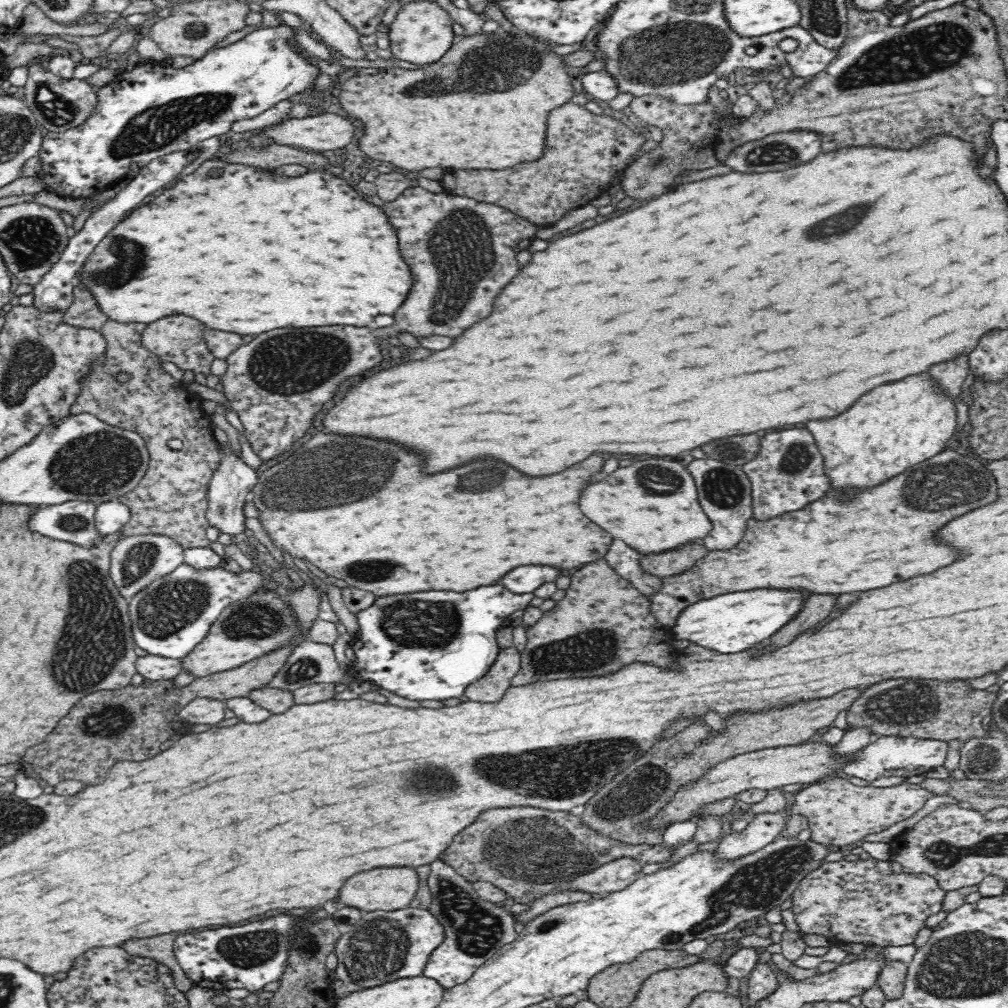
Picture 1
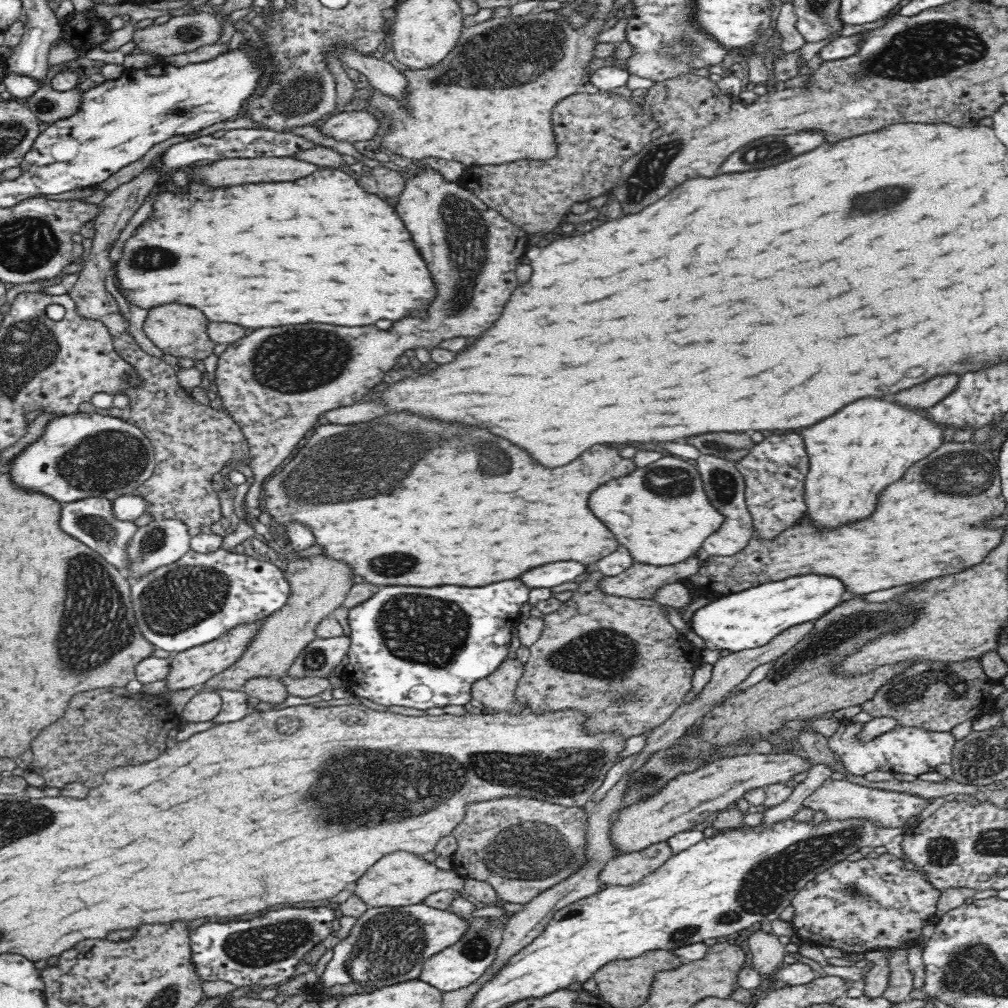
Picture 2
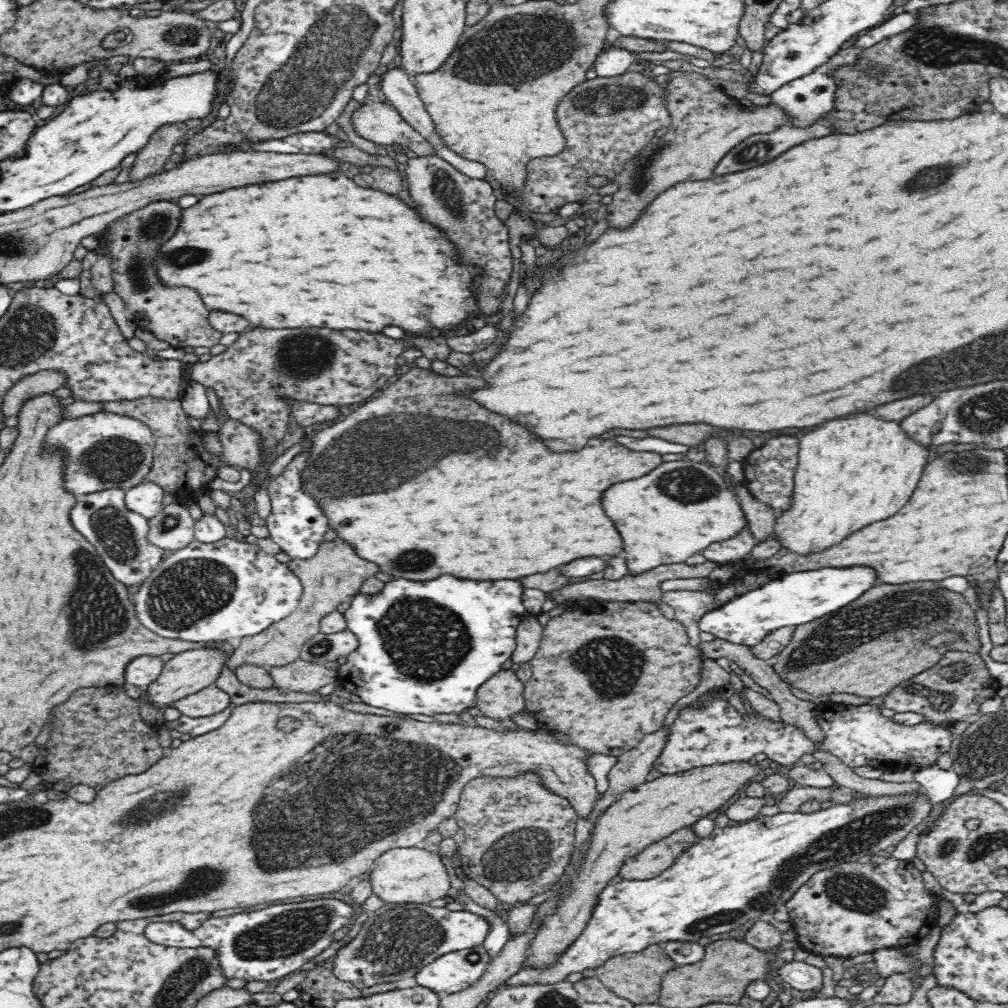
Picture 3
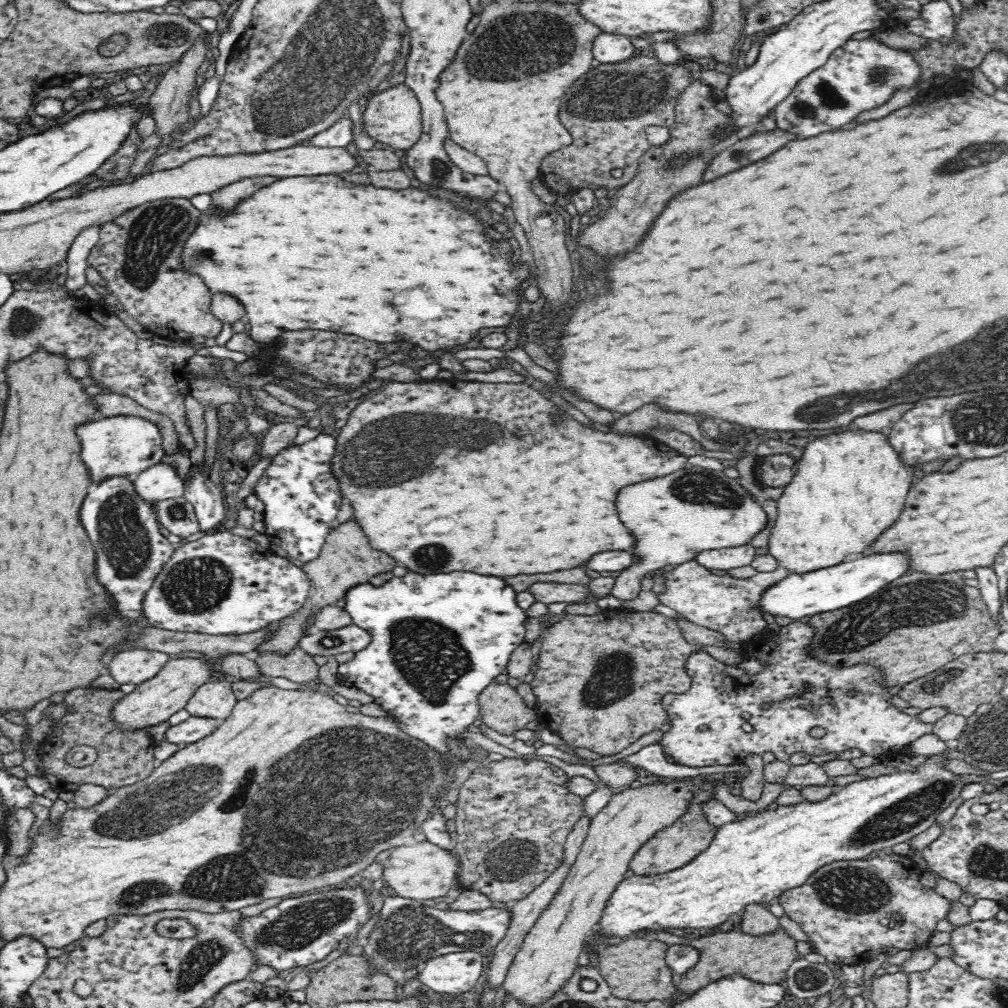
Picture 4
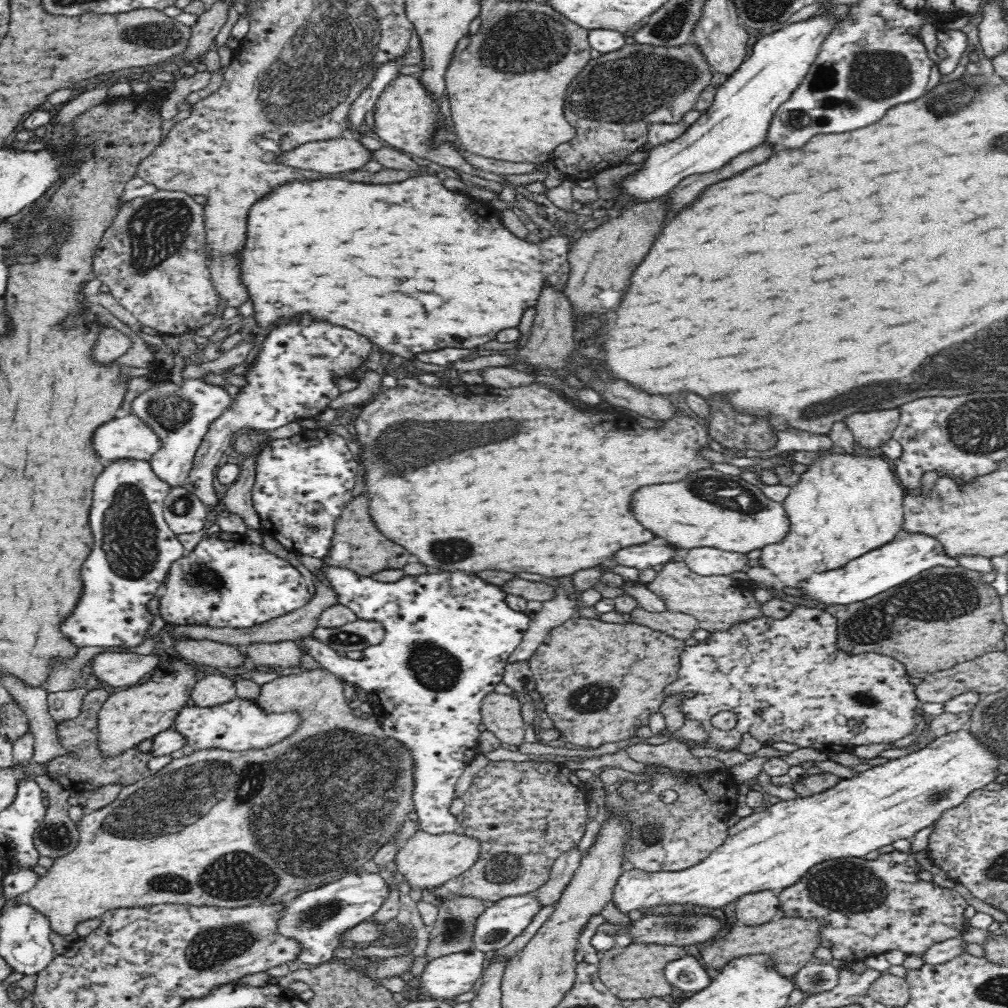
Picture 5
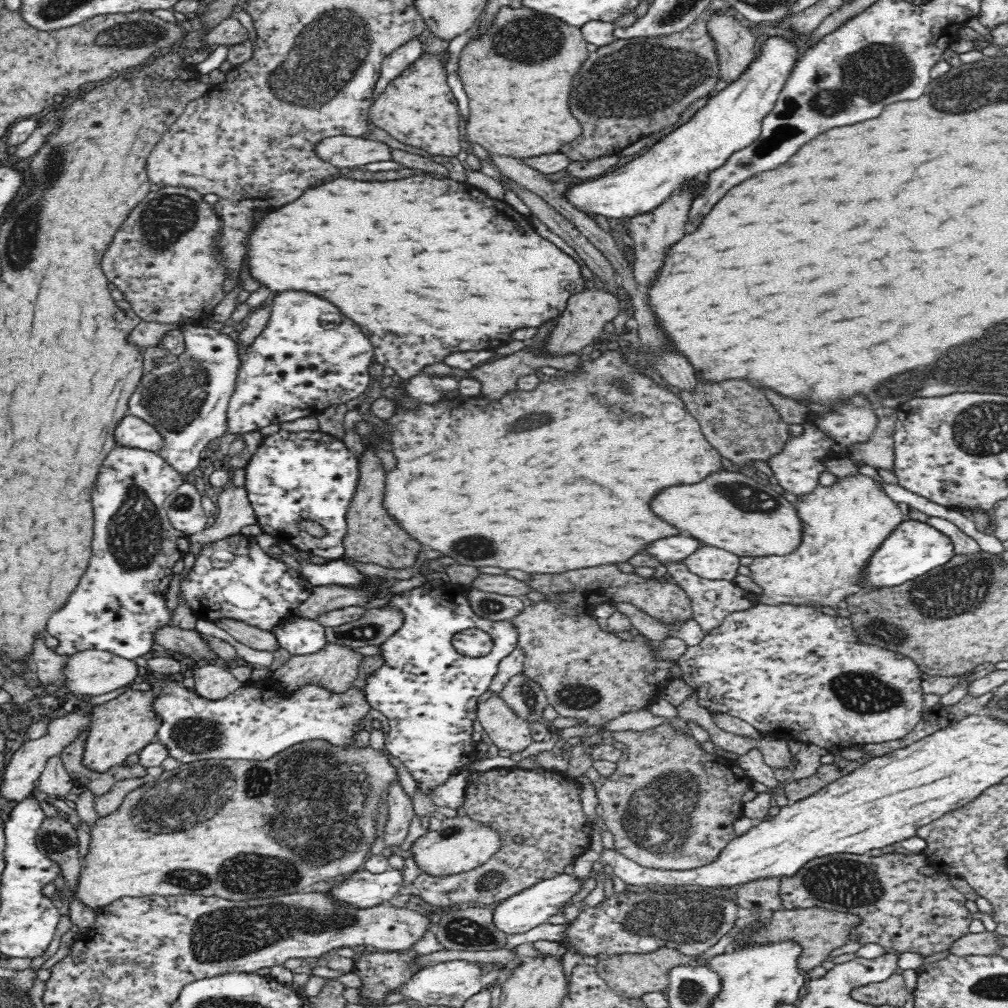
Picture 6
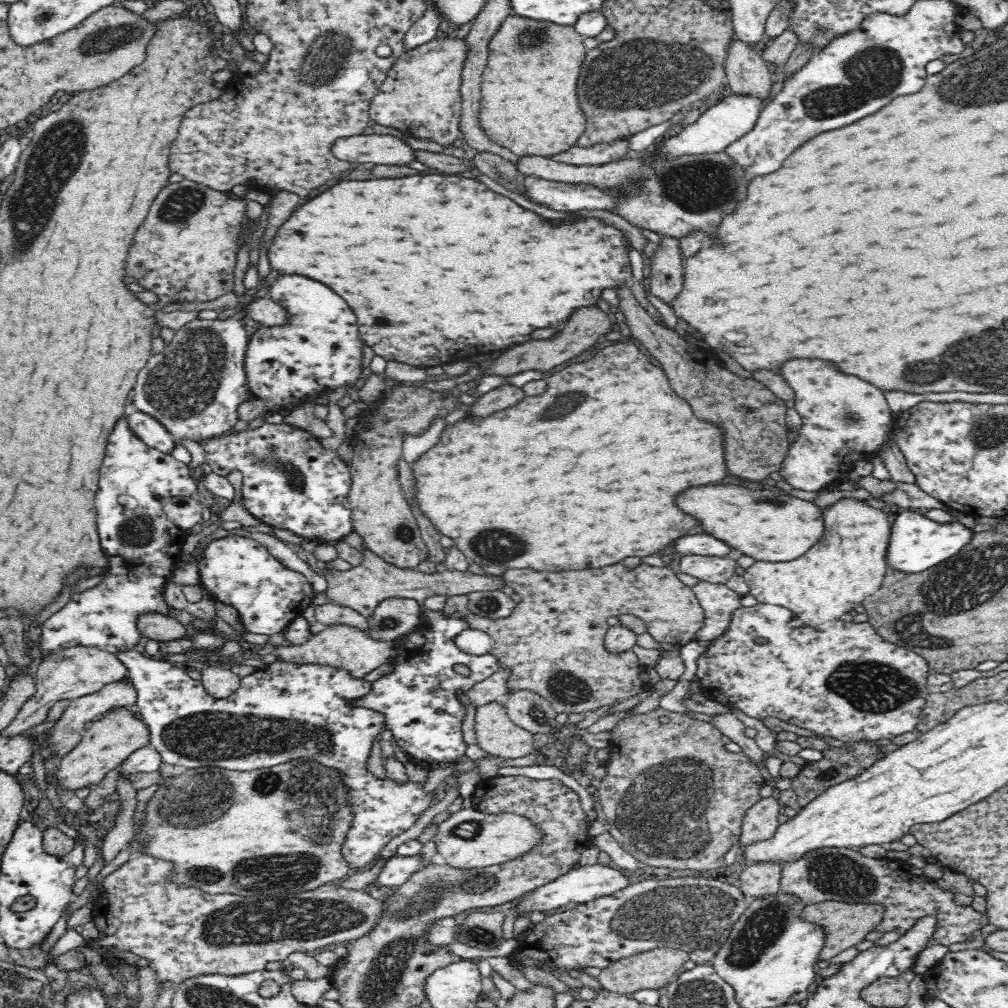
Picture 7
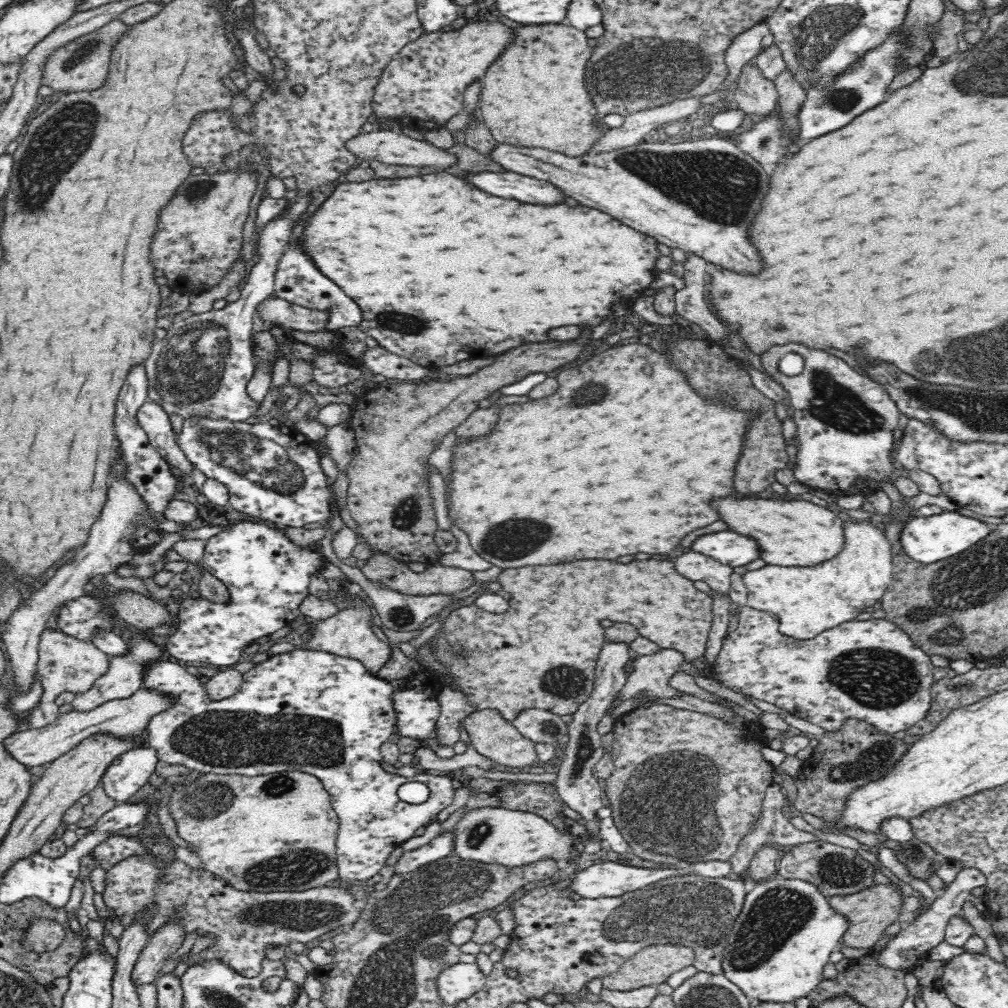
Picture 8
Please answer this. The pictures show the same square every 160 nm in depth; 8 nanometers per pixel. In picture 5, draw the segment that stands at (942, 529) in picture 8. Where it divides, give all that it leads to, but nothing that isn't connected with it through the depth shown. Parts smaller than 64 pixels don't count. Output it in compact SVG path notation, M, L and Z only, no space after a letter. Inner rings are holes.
M902 534L895 541L876 548L858 559L850 560L844 567L816 572L810 578L804 580L795 594L808 601L826 605L845 605L852 602L860 602L866 598L872 598L888 588L894 588L896 584L902 584L934 567L958 568L958 560L948 558L942 550L942 546L932 536L924 534Z

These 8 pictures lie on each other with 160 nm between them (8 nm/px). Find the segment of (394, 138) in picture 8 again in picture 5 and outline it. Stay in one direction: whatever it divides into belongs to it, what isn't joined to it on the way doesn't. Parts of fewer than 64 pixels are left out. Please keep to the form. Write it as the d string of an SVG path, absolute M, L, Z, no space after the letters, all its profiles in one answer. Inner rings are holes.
M338 137L301 144L280 156L276 162L282 162L292 168L314 170L322 174L336 174L346 170L358 170L370 160L370 153L355 137Z

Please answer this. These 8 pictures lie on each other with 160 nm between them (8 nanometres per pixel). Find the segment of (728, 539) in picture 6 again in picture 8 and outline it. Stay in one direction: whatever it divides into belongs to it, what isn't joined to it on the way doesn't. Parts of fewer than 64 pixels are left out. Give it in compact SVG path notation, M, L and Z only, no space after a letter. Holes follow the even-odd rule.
M722 498L714 500L714 508L720 520L728 524L728 530L752 538L760 548L760 559L766 565L812 567L834 559L845 546L843 522L828 507L806 500L775 498Z

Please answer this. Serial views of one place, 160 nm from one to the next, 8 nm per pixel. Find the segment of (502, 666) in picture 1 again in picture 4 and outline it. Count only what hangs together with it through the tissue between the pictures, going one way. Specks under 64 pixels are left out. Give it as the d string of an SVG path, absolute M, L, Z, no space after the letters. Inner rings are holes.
M494 680L488 684L479 695L478 704L483 723L500 734L512 735L512 732L524 728L528 722L535 719L534 708L528 707L526 701L509 683L498 683Z

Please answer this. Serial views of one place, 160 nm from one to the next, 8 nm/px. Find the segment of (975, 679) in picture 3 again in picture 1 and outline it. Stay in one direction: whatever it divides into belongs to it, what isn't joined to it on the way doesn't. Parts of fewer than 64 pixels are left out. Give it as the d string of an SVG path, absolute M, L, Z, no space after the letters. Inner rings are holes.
M888 680L858 696L846 710L849 728L870 729L875 737L898 736L916 739L932 739L966 742L985 736L982 720L990 715L990 704L995 700L994 692L974 691L968 682L924 682L924 680Z

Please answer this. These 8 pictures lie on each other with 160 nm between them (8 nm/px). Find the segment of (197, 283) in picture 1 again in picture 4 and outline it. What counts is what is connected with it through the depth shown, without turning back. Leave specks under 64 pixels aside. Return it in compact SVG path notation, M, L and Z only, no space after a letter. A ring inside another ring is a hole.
M308 176L308 178L282 178L272 182L266 188L260 188L254 196L246 198L230 212L212 210L208 214L206 224L198 224L194 236L184 243L182 254L182 268L190 268L190 272L198 274L212 294L224 292L232 294L240 300L248 314L248 324L252 328L251 338L258 343L270 343L286 330L332 330L342 334L362 336L374 342L396 342L406 340L416 344L424 350L438 350L438 348L452 348L470 342L482 328L496 328L508 326L518 310L518 284L530 278L528 266L512 266L510 264L510 246L508 242L490 240L484 234L482 224L462 210L454 208L444 198L432 198L426 190L406 188L406 190L388 190L388 188L374 188L374 186L358 186L352 182L342 180L340 176Z

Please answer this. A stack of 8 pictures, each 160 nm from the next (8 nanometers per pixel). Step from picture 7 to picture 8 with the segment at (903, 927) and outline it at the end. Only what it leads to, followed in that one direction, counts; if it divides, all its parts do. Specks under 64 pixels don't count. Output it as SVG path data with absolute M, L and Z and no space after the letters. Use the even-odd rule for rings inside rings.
M822 840L782 849L777 863L778 876L784 877L784 879L808 881L808 883L816 885L816 889L826 898L851 895L874 886L876 869L878 868L863 859L855 850Z

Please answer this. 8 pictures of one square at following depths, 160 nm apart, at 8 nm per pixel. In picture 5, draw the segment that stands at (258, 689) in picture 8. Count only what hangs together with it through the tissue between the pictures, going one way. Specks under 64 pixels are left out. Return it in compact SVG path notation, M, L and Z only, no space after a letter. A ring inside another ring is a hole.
M236 697L230 702L210 708L186 706L178 713L172 727L187 738L187 751L202 750L212 746L224 750L250 750L250 748L266 748L280 742L296 730L298 722L300 722L298 713L266 715L254 701Z

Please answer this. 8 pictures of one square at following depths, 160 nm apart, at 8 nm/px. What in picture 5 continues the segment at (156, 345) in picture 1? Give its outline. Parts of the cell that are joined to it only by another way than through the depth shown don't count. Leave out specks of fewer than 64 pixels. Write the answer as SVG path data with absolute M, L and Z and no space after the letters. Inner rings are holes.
M158 189L150 196L135 198L130 202L125 202L120 205L118 214L114 216L112 222L110 222L110 226L104 230L102 238L100 238L98 246L96 246L96 250L94 250L94 254L92 254L93 276L108 286L110 294L118 301L118 304L121 304L130 314L133 314L147 331L178 336L184 334L184 332L196 331L198 328L209 325L214 320L213 315L217 312L220 295L218 295L218 291L214 289L210 269L206 266L206 253L204 253L204 248L206 248L208 244L204 241L200 242L200 232L204 230L203 210L204 207L194 201L193 195L189 195L185 192Z

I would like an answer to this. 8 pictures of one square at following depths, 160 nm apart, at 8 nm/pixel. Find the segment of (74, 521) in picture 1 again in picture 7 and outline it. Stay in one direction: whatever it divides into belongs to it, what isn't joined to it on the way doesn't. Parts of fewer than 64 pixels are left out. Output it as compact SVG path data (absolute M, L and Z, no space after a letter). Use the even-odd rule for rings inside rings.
M122 418L116 426L114 426L114 432L110 434L110 440L108 440L108 448L106 448L106 458L104 458L104 464L102 464L102 472L100 472L100 482L98 482L98 492L96 492L96 512L98 512L98 534L100 534L100 542L102 542L102 553L105 555L107 560L107 565L104 568L108 568L106 572L102 575L102 582L93 588L88 588L88 590L80 591L74 593L68 603L58 610L57 613L52 614L48 619L46 619L41 628L41 639L36 642L41 654L44 658L56 654L56 652L62 652L66 648L76 648L75 646L85 646L94 647L108 652L114 655L122 654L122 652L130 652L130 650L135 650L135 646L140 642L143 634L138 628L138 617L146 613L158 613L160 615L170 615L170 606L163 597L163 592L166 584L171 582L174 570L178 568L178 564L181 561L181 549L185 544L187 535L181 529L178 529L176 525L170 523L167 514L163 511L162 499L170 498L170 496L196 496L197 486L196 480L188 471L188 465L178 462L174 459L170 453L160 452L159 450L150 448L148 445L144 444L142 440L138 439L128 423L126 423L126 418Z

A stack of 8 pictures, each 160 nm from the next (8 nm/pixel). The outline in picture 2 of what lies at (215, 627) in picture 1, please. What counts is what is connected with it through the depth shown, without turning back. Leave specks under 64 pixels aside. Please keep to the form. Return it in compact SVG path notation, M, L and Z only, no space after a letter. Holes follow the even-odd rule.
M258 618L254 622L244 622L238 624L234 628L230 628L228 632L224 632L220 638L212 640L206 644L198 645L197 647L189 648L182 653L176 653L171 657L171 669L167 676L167 685L169 691L171 690L184 690L184 688L198 688L206 680L210 680L212 676L224 672L229 666L235 664L242 658L242 654L246 652L246 648L255 639L263 622L268 618Z

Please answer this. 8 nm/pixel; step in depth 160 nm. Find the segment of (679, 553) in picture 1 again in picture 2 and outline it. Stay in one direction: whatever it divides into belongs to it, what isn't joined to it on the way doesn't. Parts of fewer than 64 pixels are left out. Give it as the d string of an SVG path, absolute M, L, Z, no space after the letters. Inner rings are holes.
M698 558L662 567L635 562L618 576L604 577L600 587L612 596L652 599L662 586L681 583L696 574L700 564Z

